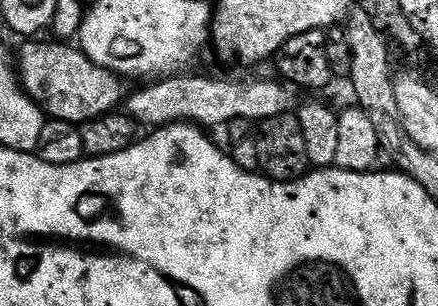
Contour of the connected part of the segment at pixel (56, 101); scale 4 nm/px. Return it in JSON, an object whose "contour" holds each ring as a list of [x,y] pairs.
{"contour":[[[30,40],[16,54],[16,69],[26,95],[53,120],[81,124],[115,113],[128,97],[127,83],[108,68],[96,64],[77,45],[57,40]]]}

